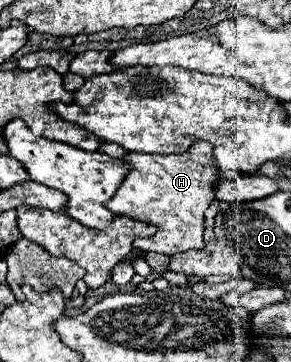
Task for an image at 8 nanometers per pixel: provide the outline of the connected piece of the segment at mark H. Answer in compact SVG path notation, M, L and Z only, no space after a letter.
M193 142L181 154L145 154L127 152L123 158L129 164L129 174L105 206L119 216L133 216L157 226L157 234L149 238L135 238L133 246L157 254L177 254L185 250L203 248L203 220L213 196L217 166L213 164L213 148L209 142Z

